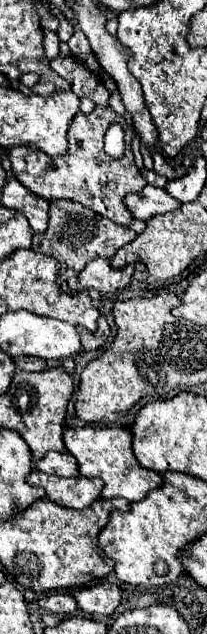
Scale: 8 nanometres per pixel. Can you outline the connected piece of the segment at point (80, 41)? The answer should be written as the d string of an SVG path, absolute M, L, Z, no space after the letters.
M75 27L75 33L73 33L73 37L69 39L69 49L71 49L71 53L75 55L75 57L79 57L79 55L87 55L87 53L91 53L91 45L89 45L89 39L85 37L85 33L79 29L79 27Z

